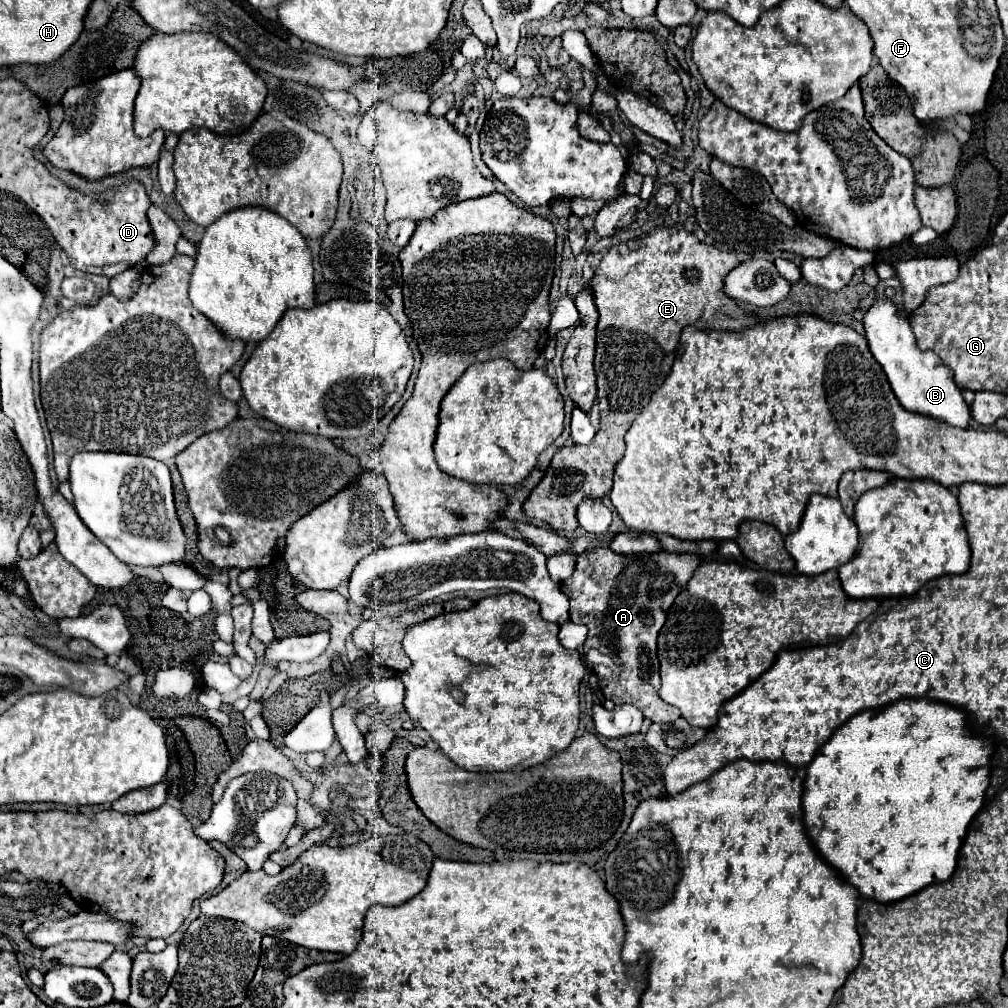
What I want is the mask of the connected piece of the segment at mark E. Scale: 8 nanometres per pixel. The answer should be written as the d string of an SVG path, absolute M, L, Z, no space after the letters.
M660 228L646 238L628 240L624 244L612 246L602 258L596 276L590 286L596 296L598 306L598 336L596 336L596 378L598 378L598 408L600 408L600 430L590 444L574 444L560 448L542 478L542 482L532 490L528 502L524 504L524 514L534 520L548 522L554 530L574 532L580 524L576 518L576 508L586 498L602 498L612 488L612 474L618 458L624 456L624 434L648 404L650 396L660 388L660 384L670 374L672 362L676 358L676 348L680 332L684 326L710 328L710 330L742 330L756 326L764 320L752 312L744 312L730 296L724 292L724 278L730 270L738 266L738 260L730 252L720 252L714 246L702 244L694 234L686 230Z

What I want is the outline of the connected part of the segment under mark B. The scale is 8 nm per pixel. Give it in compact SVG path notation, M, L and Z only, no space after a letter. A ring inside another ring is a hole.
M880 298L866 312L864 330L866 330L870 352L882 366L904 410L918 412L934 420L942 420L944 424L952 424L956 428L968 428L972 412L970 406L964 402L960 388L954 382L954 372L948 366L944 366L944 362L932 350L920 350L916 346L916 338L910 330L908 314L898 316L898 308L890 300Z

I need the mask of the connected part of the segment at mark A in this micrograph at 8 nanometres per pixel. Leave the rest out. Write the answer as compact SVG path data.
M596 548L592 552L578 554L574 574L562 584L562 592L570 600L570 620L576 624L588 626L588 638L584 642L584 652L590 648L600 650L602 654L614 656L614 662L620 668L620 678L626 680L626 686L602 686L602 692L614 704L634 704L644 718L652 722L674 722L680 712L666 704L660 696L660 674L658 674L658 656L656 656L656 636L666 622L666 612L672 606L678 592L692 578L700 560L694 554L672 554L672 552L656 552L656 554L614 554L610 548Z

